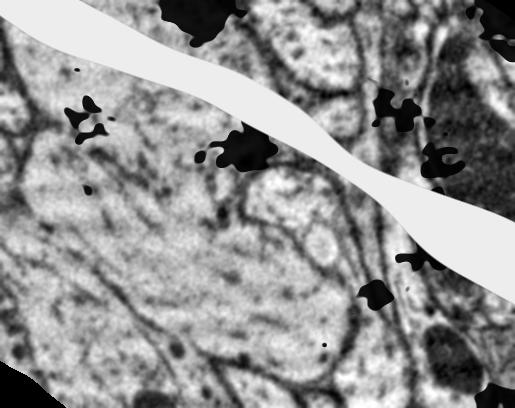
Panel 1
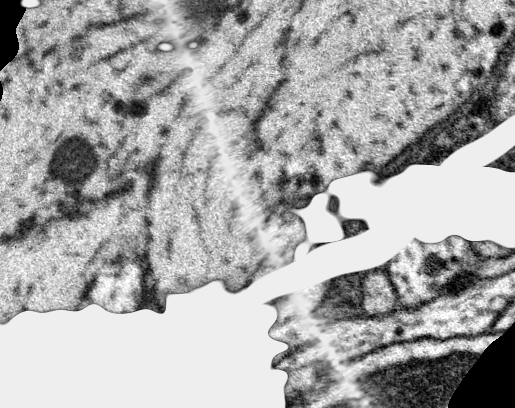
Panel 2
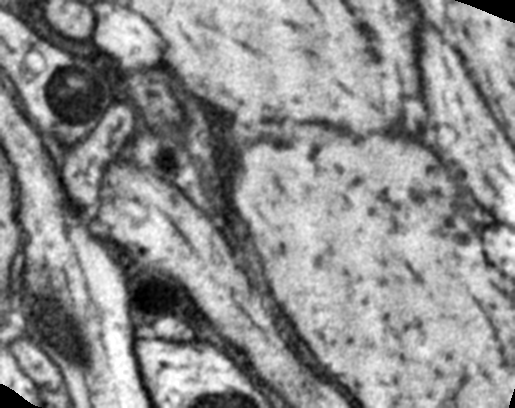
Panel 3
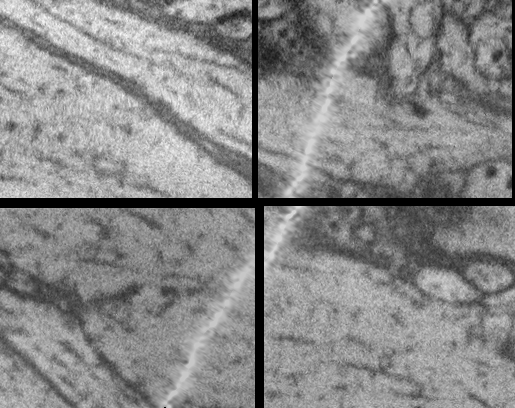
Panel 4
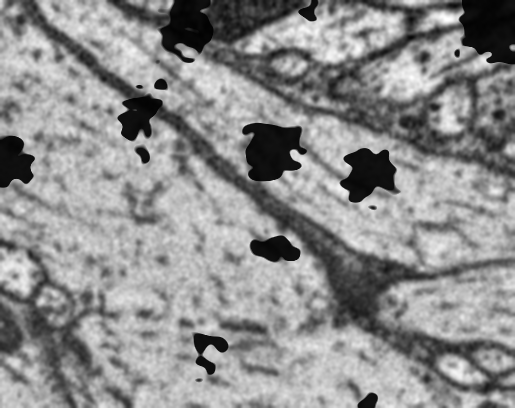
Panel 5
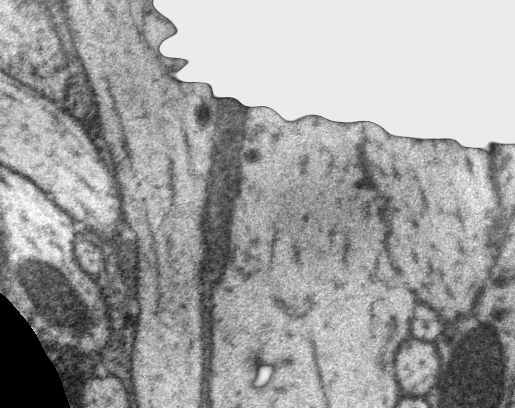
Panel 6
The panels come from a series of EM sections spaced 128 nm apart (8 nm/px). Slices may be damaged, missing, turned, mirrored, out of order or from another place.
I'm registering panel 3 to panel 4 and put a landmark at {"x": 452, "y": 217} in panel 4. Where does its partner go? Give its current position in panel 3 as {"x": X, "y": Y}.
{"x": 76, "y": 79}

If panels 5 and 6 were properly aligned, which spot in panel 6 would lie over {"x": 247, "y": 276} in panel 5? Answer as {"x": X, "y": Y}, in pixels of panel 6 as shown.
{"x": 300, "y": 177}

